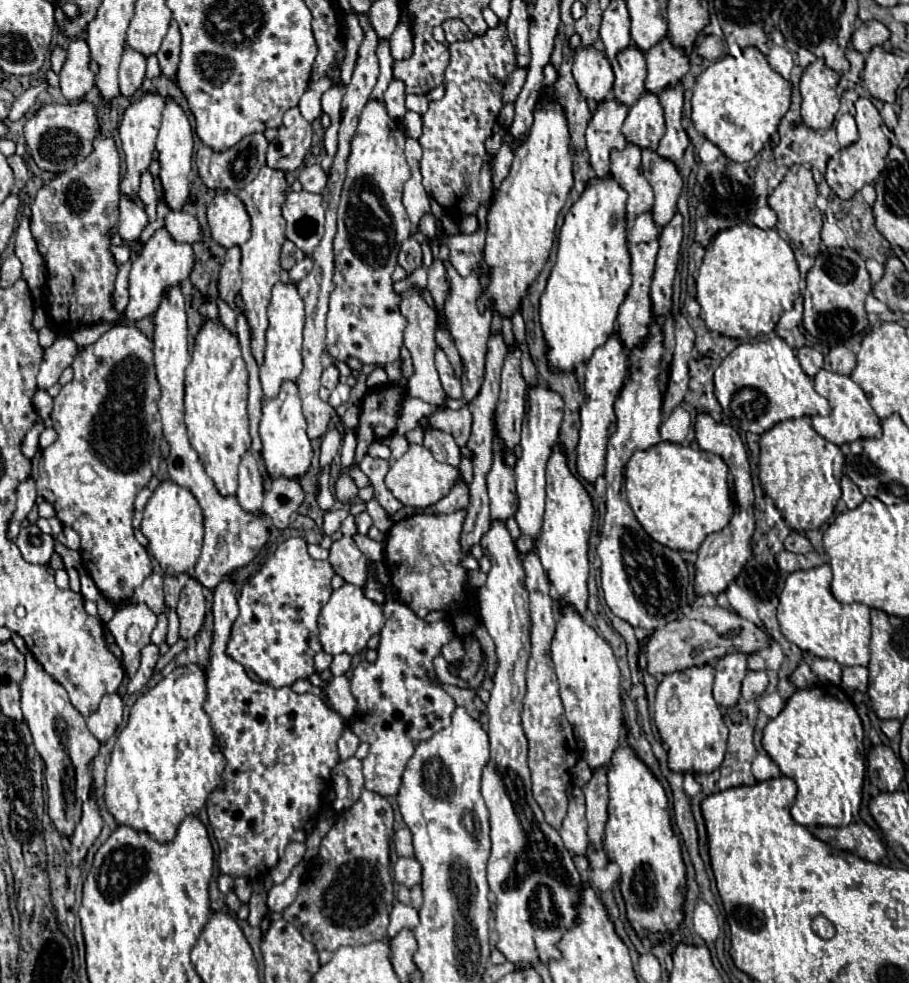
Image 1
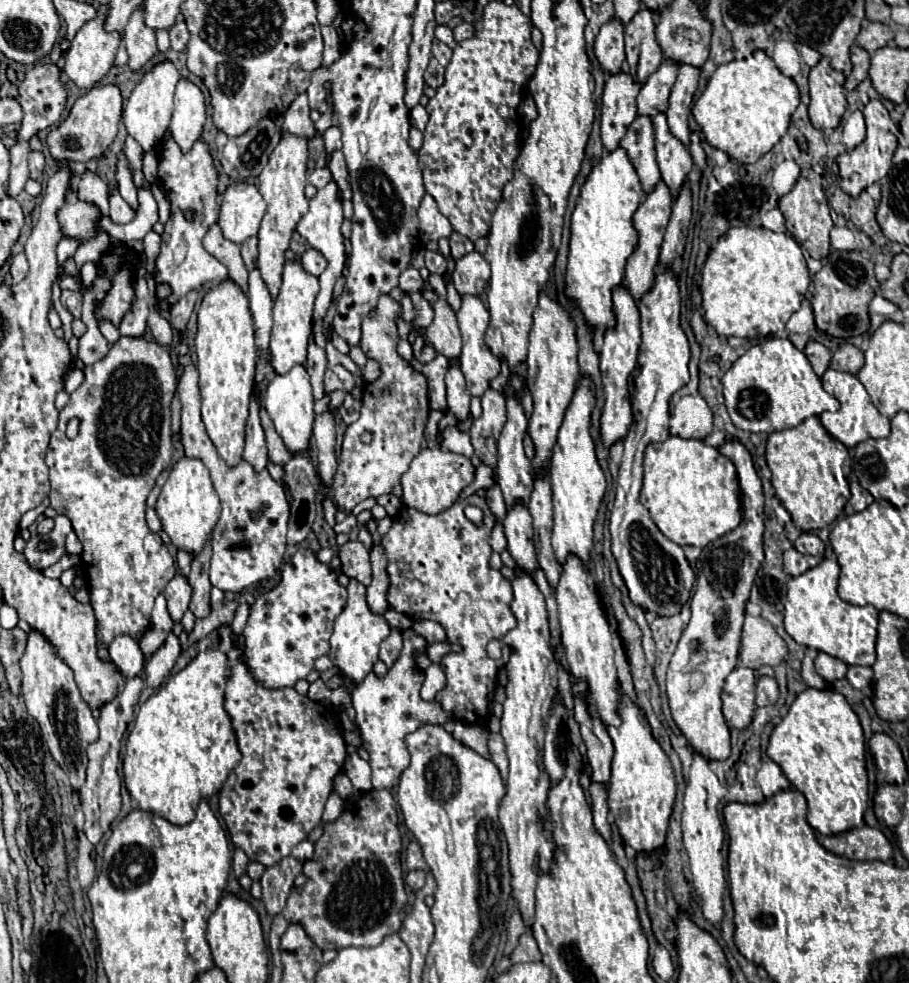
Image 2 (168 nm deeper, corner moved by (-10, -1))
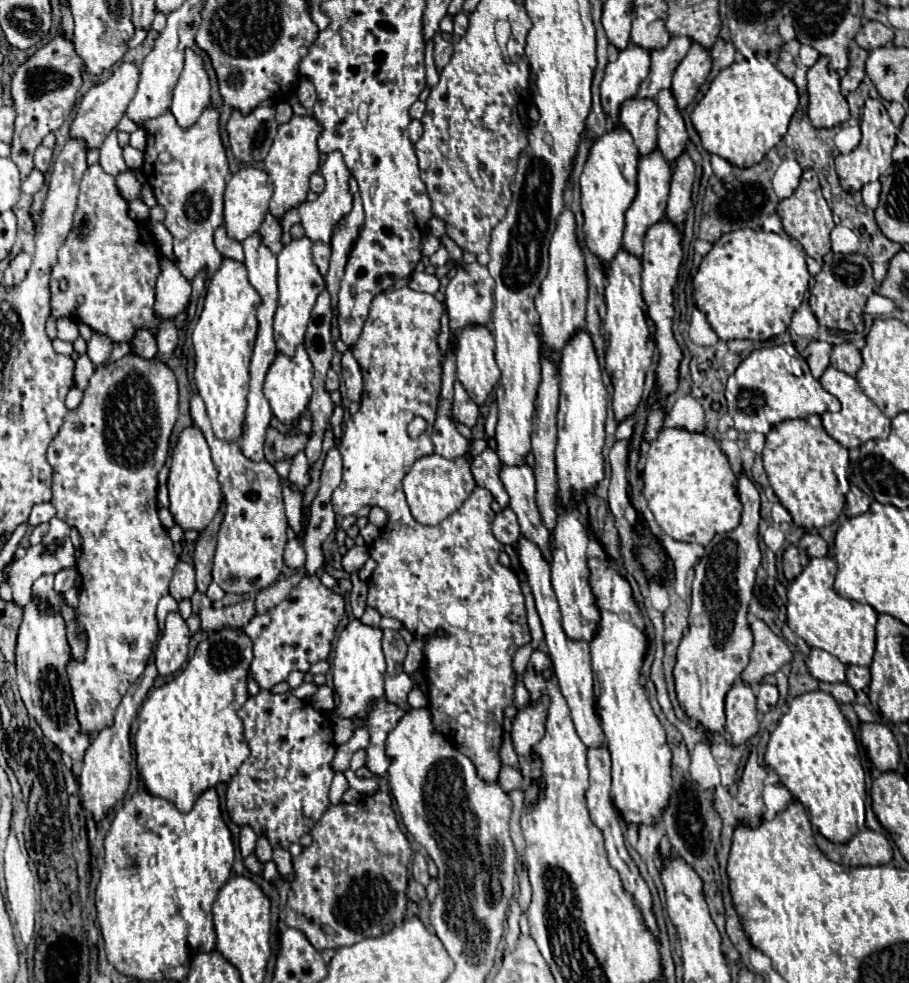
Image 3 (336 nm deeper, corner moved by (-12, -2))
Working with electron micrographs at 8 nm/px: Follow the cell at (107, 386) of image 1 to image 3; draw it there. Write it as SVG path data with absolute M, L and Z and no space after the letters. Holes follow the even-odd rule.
M128 353L94 371L84 389L82 403L66 413L60 431L46 453L54 471L52 505L56 507L56 515L76 527L82 535L82 551L76 563L82 587L76 613L80 629L88 633L88 651L82 663L70 661L68 677L78 721L86 733L98 733L102 727L112 725L116 707L128 687L142 675L158 641L156 603L168 593L168 583L180 561L174 553L174 543L158 519L156 507L156 477L168 459L170 433L176 417L178 387L174 371L158 357L144 359L138 353ZM76 425L82 425L82 431L76 431Z

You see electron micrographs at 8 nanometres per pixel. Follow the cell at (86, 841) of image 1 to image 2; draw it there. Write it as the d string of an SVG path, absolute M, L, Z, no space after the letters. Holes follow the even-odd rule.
M134 676L130 680L126 680L124 690L108 704L104 704L100 708L100 716L98 716L98 726L100 726L100 738L88 746L88 768L86 768L86 784L80 788L80 796L82 796L82 812L86 816L84 822L84 834L88 836L88 840L92 844L98 844L98 840L104 836L104 832L110 828L112 820L120 814L120 788L122 788L122 780L118 774L118 766L120 766L120 744L122 744L122 736L126 732L128 722L134 716L134 706L138 704L140 698L140 690L144 686L144 680L140 676Z

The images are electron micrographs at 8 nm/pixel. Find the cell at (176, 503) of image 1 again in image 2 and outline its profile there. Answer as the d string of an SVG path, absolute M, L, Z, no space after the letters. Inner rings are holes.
M184 456L172 466L172 472L158 496L156 512L176 548L182 548L190 554L196 554L202 550L206 538L210 536L220 516L220 500L218 500L218 494L214 492L210 472L202 464L202 460Z

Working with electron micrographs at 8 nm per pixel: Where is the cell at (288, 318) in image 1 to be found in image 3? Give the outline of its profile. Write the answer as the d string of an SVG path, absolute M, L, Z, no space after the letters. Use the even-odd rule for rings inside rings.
M302 237L302 239L294 239L278 255L278 291L280 291L280 297L278 297L278 309L274 315L274 339L276 339L278 351L286 357L292 357L296 347L300 343L304 343L306 325L310 321L312 307L314 307L320 291L324 291L324 287L326 287L324 277L320 275L320 271L312 263L310 249L312 249L312 241L308 237Z

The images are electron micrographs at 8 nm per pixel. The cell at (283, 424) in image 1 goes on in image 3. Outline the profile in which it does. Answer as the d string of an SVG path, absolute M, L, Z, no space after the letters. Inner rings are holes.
M300 345L300 349L296 349L294 359L288 359L284 355L276 355L274 363L270 365L268 373L266 373L266 383L264 383L264 397L268 399L274 417L284 423L284 425L292 425L294 421L300 419L302 413L308 411L308 403L310 403L310 395L312 395L312 363L308 359L308 353L304 349L304 345Z

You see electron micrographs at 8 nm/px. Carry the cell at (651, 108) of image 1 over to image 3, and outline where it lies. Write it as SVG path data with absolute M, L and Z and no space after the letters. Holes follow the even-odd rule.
M672 37L668 47L662 51L652 51L650 75L640 83L638 99L654 99L658 91L670 89L672 77L684 55L688 53L692 41L688 37Z

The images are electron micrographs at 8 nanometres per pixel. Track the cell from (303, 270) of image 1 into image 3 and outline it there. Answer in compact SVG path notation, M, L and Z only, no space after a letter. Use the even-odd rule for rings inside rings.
M314 243L312 245L312 257L314 257L314 263L318 267L318 271L324 275L328 271L328 261L330 261L330 245L324 245L324 243Z

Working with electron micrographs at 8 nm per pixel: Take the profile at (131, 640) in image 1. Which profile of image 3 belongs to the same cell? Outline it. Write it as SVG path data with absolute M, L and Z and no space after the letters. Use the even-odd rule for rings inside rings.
M162 597L158 601L158 611L156 611L156 619L158 619L158 627L160 631L164 631L164 619L168 613L178 611L178 603L174 601L174 597Z

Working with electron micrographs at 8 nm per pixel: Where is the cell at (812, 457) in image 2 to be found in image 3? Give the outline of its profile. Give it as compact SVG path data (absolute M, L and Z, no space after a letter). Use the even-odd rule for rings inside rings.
M810 415L806 419L788 419L772 427L772 431L766 435L762 459L770 487L798 527L820 529L832 525L838 519L851 487L848 479L849 452L824 431L820 415Z

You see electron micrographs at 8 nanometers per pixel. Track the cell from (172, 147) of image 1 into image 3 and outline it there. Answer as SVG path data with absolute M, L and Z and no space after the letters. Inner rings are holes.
M186 49L186 65L174 89L172 101L172 115L176 117L182 129L192 127L202 111L210 105L210 81L208 73L204 71L202 59L192 51Z

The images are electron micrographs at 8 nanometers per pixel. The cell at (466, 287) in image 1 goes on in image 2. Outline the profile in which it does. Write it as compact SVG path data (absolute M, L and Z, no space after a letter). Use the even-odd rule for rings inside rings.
M464 296L462 298L462 308L458 310L458 326L460 326L460 332L462 332L462 352L460 352L460 370L466 378L466 386L470 390L472 396L482 396L488 386L490 386L490 380L496 378L500 374L500 362L498 358L488 350L488 346L484 344L484 332L488 328L488 322L490 322L490 314L488 310L484 308L482 300L476 298L476 296Z

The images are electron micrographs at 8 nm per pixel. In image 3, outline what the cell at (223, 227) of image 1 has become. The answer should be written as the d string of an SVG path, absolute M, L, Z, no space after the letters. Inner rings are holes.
M246 167L232 175L232 179L226 183L224 193L224 227L228 231L230 239L244 241L246 237L254 235L264 221L264 215L268 213L268 203L272 197L272 187L268 185L268 175L260 169Z

